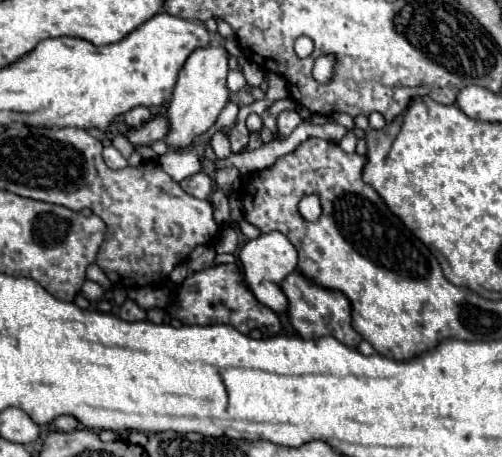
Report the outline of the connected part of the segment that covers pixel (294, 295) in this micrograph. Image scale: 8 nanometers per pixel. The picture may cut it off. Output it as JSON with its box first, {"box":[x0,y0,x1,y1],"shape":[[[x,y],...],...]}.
{"box":[281,272,363,348],"shape":[[[291,272],[283,282],[281,290],[287,296],[287,316],[291,326],[299,332],[301,338],[321,338],[321,336],[335,336],[339,342],[345,342],[345,346],[357,348],[363,340],[351,326],[351,304],[341,292],[325,290],[321,286],[315,286],[313,282],[307,282],[299,272]]]}

